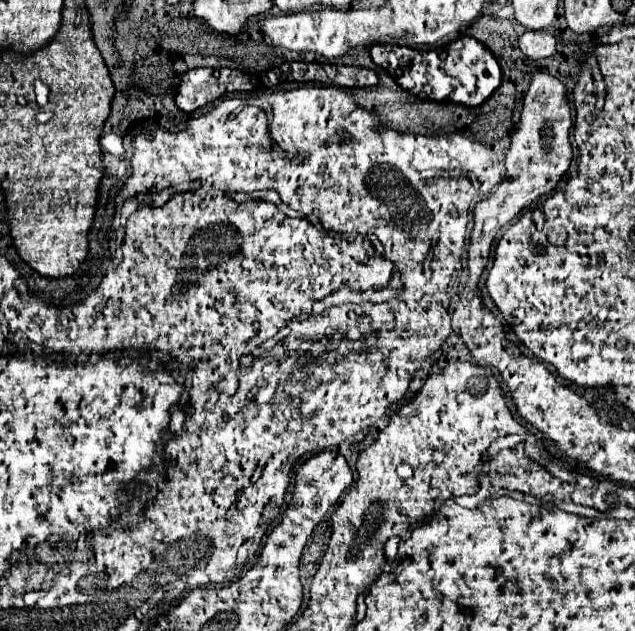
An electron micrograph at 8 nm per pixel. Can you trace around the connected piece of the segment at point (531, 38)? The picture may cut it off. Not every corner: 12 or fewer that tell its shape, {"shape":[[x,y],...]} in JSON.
{"shape":[[526,31],[520,51],[530,59],[550,57],[556,39],[544,31]]}

